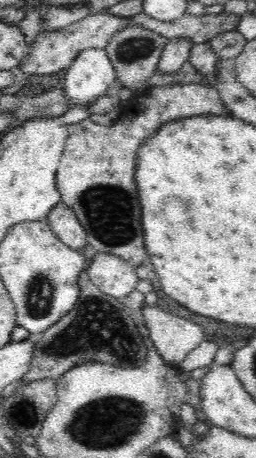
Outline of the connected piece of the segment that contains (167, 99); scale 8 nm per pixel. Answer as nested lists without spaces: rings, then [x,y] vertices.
[[[170,83],[164,87],[149,86],[138,91],[125,104],[118,118],[110,126],[92,122],[90,118],[80,123],[66,125],[66,147],[56,171],[56,186],[61,195],[61,201],[70,206],[87,234],[88,244],[100,253],[118,255],[131,264],[142,264],[148,259],[148,253],[142,233],[142,211],[137,185],[135,184],[136,158],[139,147],[145,144],[147,137],[168,120],[187,118],[197,115],[212,114],[230,116],[222,103],[219,91],[207,83]]]

